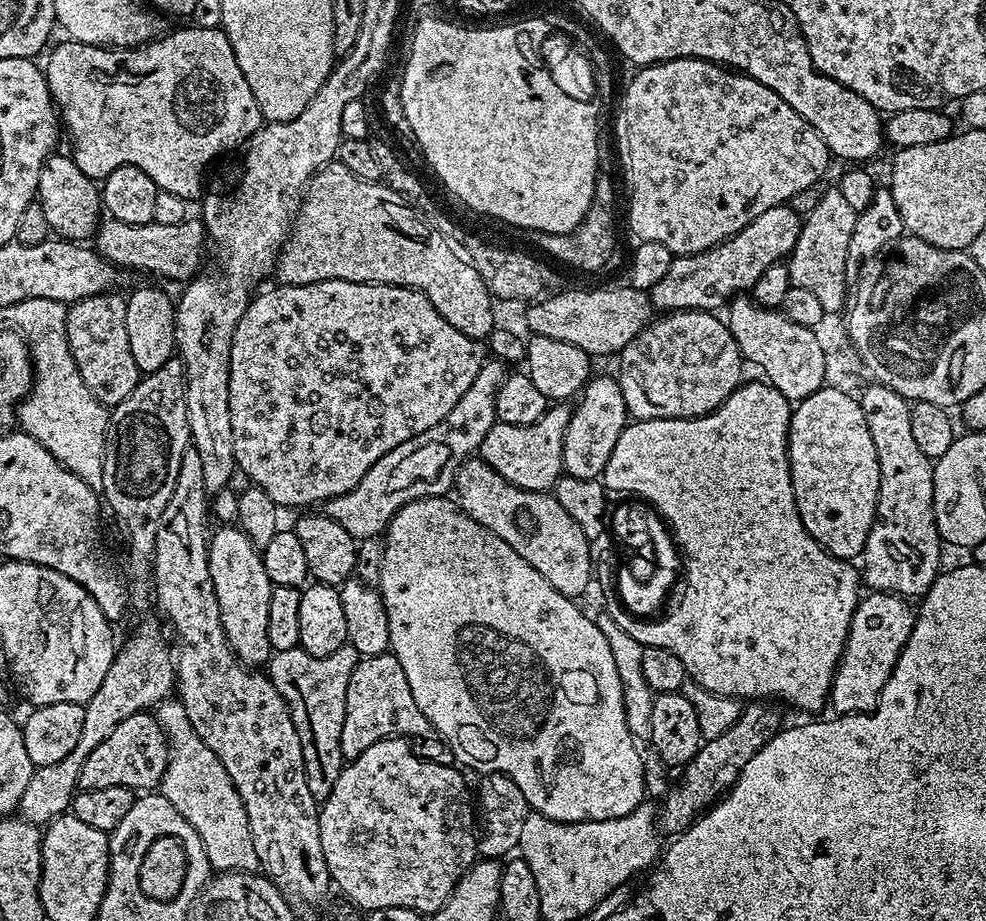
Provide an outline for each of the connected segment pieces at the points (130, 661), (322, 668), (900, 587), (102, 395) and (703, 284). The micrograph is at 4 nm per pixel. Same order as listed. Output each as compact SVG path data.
M144 624L128 641L116 649L116 656L110 662L110 670L106 670L106 678L102 678L102 686L94 690L94 694L84 705L82 718L82 735L78 738L78 746L61 758L59 762L50 762L50 766L36 768L26 785L26 791L20 799L19 815L37 826L47 826L59 816L65 815L72 807L72 797L80 788L82 762L90 758L90 753L110 738L118 727L118 722L126 722L130 714L138 714L155 709L156 705L173 695L176 682L176 666L173 653L164 645L160 632L152 624Z
M350 643L343 644L334 654L326 654L326 658L318 658L304 648L273 652L268 657L266 674L274 682L278 694L286 702L290 710L290 718L298 730L298 738L302 742L302 758L306 770L306 782L310 786L310 794L317 802L323 802L334 790L334 782L338 782L338 774L345 766L342 754L342 722L346 718L346 686L350 686L350 674L354 674L354 666L360 661L361 654L354 650Z
M872 382L869 385L864 393L863 391L859 393L858 399L862 406L862 414L866 418L866 426L870 426L870 438L874 438L874 450L878 454L880 489L876 503L876 517L862 553L862 561L864 560L862 580L874 592L893 592L895 596L920 598L930 590L930 586L942 571L940 565L942 533L936 525L934 464L926 454L922 454L921 448L916 445L914 434L910 431L912 410L909 401L894 390L890 390L885 384Z
M109 290L76 301L68 309L66 322L66 338L70 342L70 354L74 354L74 366L78 366L82 382L86 382L86 390L105 406L115 406L130 398L142 378L138 362L130 354L130 337L126 335L128 302L118 293Z
M779 204L766 210L766 214L758 214L758 218L754 218L754 222L750 222L750 226L738 230L738 234L734 234L729 240L715 244L713 248L707 248L705 252L689 256L673 255L670 270L666 270L664 277L658 282L654 282L654 286L650 290L653 309L660 314L685 310L715 313L717 310L723 309L733 298L751 290L754 282L758 282L758 278L762 278L765 270L770 270L770 266L781 263L794 252L801 223L801 214L796 213L792 206Z

